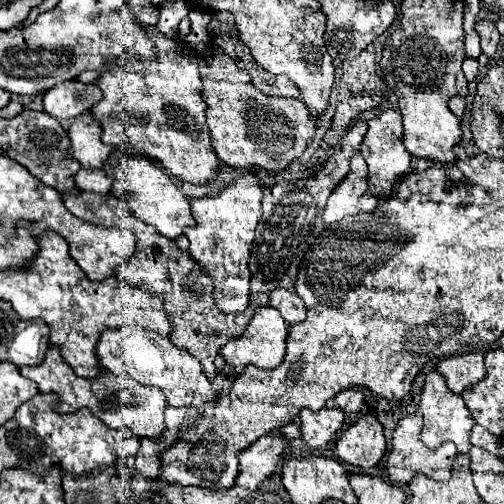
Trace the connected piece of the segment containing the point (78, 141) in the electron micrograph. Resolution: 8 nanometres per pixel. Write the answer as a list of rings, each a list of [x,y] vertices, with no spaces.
[[[92,113],[74,119],[68,129],[68,139],[70,147],[66,149],[66,155],[78,161],[84,169],[100,169],[114,151],[112,145],[100,141],[100,121],[96,121]]]

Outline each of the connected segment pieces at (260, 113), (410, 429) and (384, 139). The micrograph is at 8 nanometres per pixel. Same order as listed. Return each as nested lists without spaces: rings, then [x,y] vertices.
[[[210,49],[200,61],[200,77],[204,83],[204,101],[208,103],[208,127],[212,135],[212,143],[220,161],[232,169],[264,169],[268,173],[276,173],[286,169],[296,157],[304,153],[308,147],[312,133],[316,129],[316,119],[308,115],[306,105],[300,99],[286,99],[286,97],[268,97],[260,93],[246,71],[238,69],[234,59],[224,55],[220,49]]]
[[[418,415],[404,417],[398,423],[398,427],[394,431],[394,437],[392,437],[392,451],[390,451],[388,463],[386,463],[388,479],[390,479],[392,485],[408,485],[416,473],[422,473],[422,475],[426,475],[430,479],[436,479],[436,481],[448,481],[450,479],[452,461],[454,461],[454,457],[458,453],[456,445],[444,443],[438,449],[428,449],[420,441],[420,431],[422,431],[422,421],[420,421]]]
[[[382,111],[382,115],[368,121],[368,133],[366,133],[364,145],[360,149],[362,149],[364,161],[368,163],[368,169],[370,169],[368,183],[370,183],[370,189],[374,195],[390,197],[398,179],[402,179],[410,169],[412,155],[402,145],[402,135],[404,135],[402,117],[398,111]]]

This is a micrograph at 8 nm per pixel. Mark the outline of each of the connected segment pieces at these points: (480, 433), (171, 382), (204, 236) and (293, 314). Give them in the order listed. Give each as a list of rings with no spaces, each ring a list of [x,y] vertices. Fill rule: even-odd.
[[[474,425],[474,427],[472,427],[472,433],[470,433],[470,439],[472,439],[472,445],[496,453],[496,441],[498,441],[498,439],[492,437],[492,433],[488,433],[484,427]]]
[[[116,327],[104,331],[98,341],[98,357],[102,365],[116,373],[128,373],[142,385],[154,385],[164,391],[166,401],[172,407],[200,407],[218,397],[214,385],[206,379],[202,365],[188,351],[176,347],[168,337],[160,337],[142,327]]]
[[[248,171],[248,173],[244,173],[244,177],[236,177],[234,183],[230,183],[218,197],[204,197],[204,199],[190,201],[192,213],[198,221],[198,225],[194,229],[184,231],[184,235],[190,239],[190,257],[210,275],[212,285],[214,285],[212,299],[222,313],[242,313],[248,307],[248,301],[250,301],[248,259],[250,259],[250,249],[252,249],[252,241],[254,241],[254,229],[262,215],[262,207],[260,207],[262,197],[264,197],[264,189],[262,189],[260,177],[252,171]]]
[[[274,289],[270,293],[270,307],[278,309],[288,325],[296,325],[306,317],[306,307],[302,299],[296,295],[296,291],[290,289]]]

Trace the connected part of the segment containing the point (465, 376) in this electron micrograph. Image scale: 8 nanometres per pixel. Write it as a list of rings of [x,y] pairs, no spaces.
[[[480,351],[466,353],[466,355],[446,357],[446,359],[438,361],[436,369],[446,379],[448,387],[454,393],[458,393],[458,395],[462,391],[474,387],[476,383],[480,383],[486,377],[486,371],[484,371],[484,355]]]

